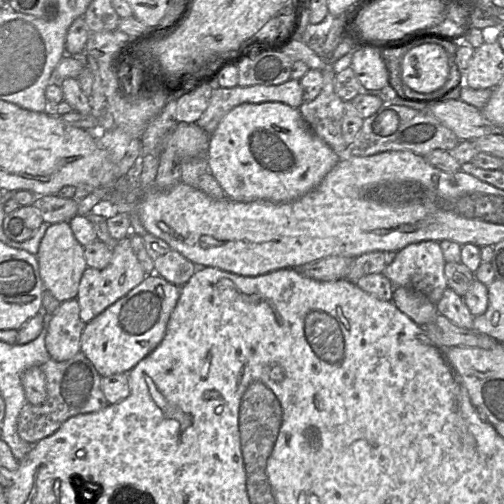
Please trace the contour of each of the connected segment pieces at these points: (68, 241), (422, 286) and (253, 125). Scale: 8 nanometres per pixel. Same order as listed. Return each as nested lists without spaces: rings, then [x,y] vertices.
[[[69,222],[49,224],[36,257],[44,291],[52,294],[59,302],[77,298],[81,277],[88,266],[84,246],[75,238]]]
[[[427,240],[409,244],[398,251],[383,273],[395,287],[410,287],[438,304],[448,287],[445,264],[440,243]]]
[[[265,102],[244,103],[228,112],[209,137],[206,160],[227,198],[286,203],[316,188],[342,156],[313,133],[298,109]]]

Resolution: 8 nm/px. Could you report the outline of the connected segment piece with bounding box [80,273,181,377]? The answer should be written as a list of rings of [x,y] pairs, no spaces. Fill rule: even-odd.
[[[155,273],[147,275],[128,294],[86,323],[81,334],[80,351],[102,377],[129,373],[160,344],[179,299],[180,288]]]

